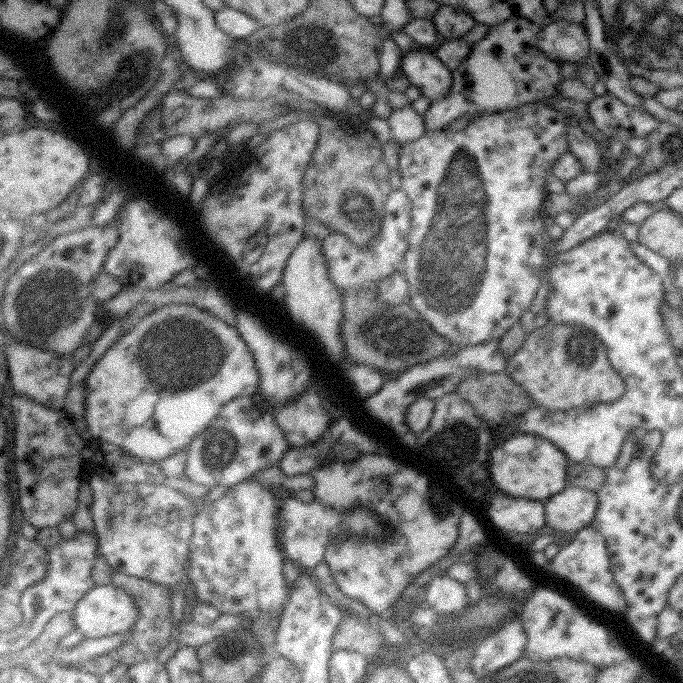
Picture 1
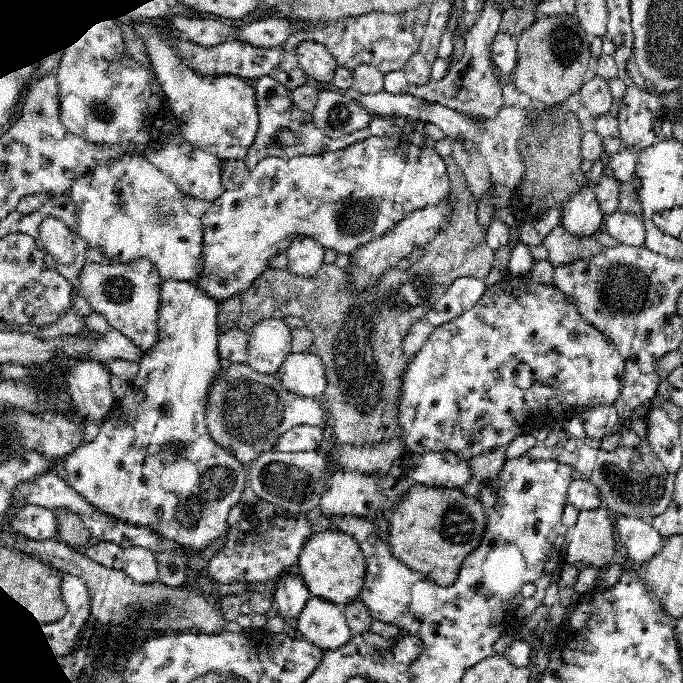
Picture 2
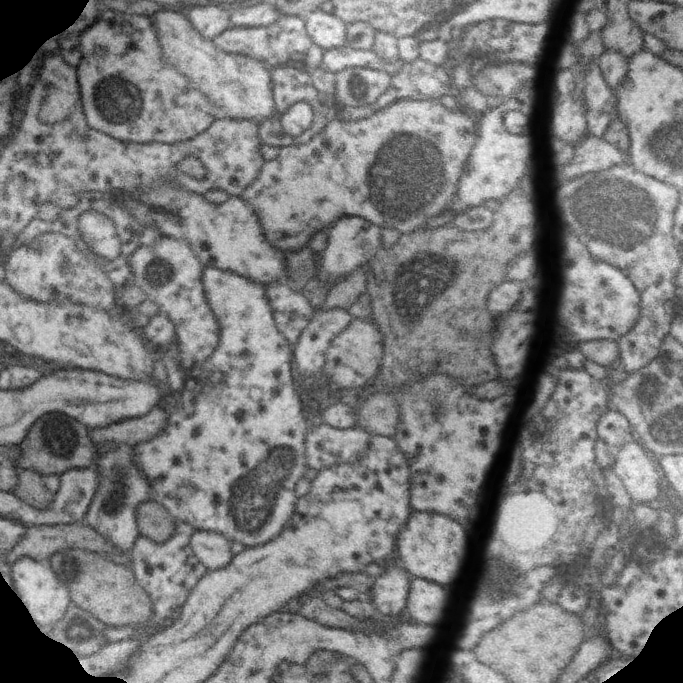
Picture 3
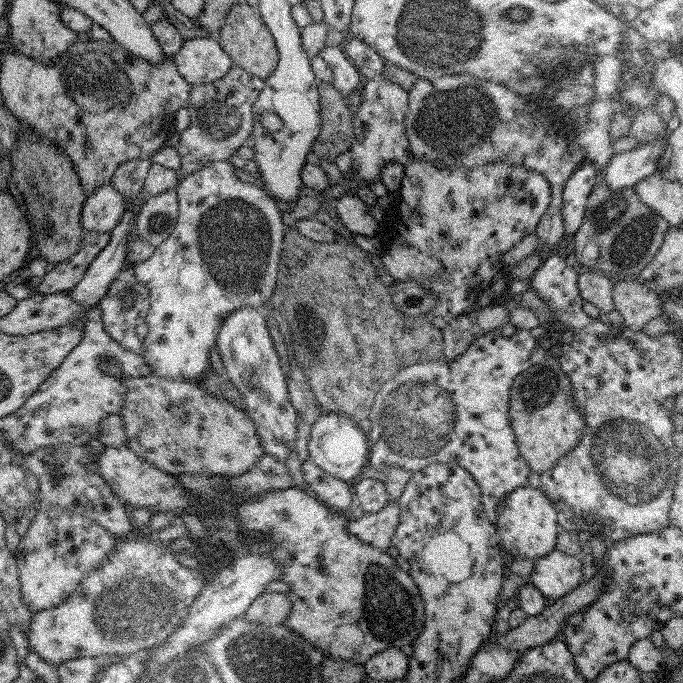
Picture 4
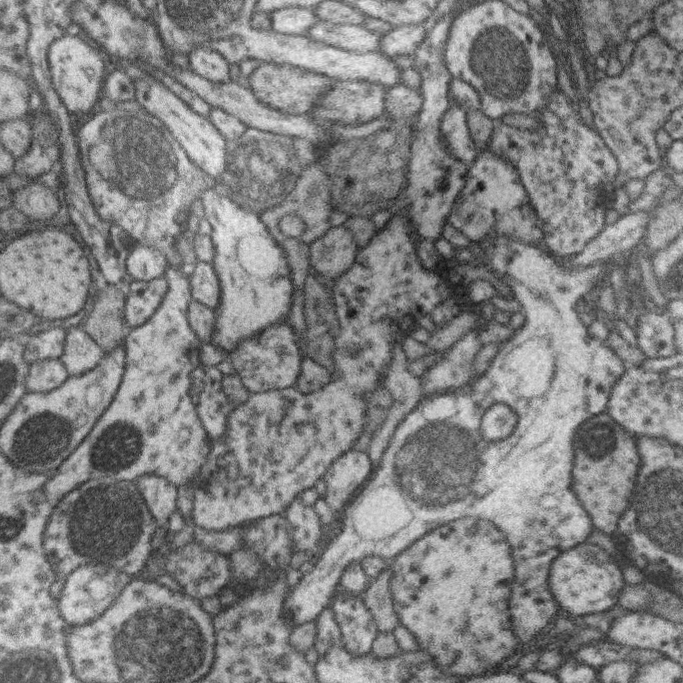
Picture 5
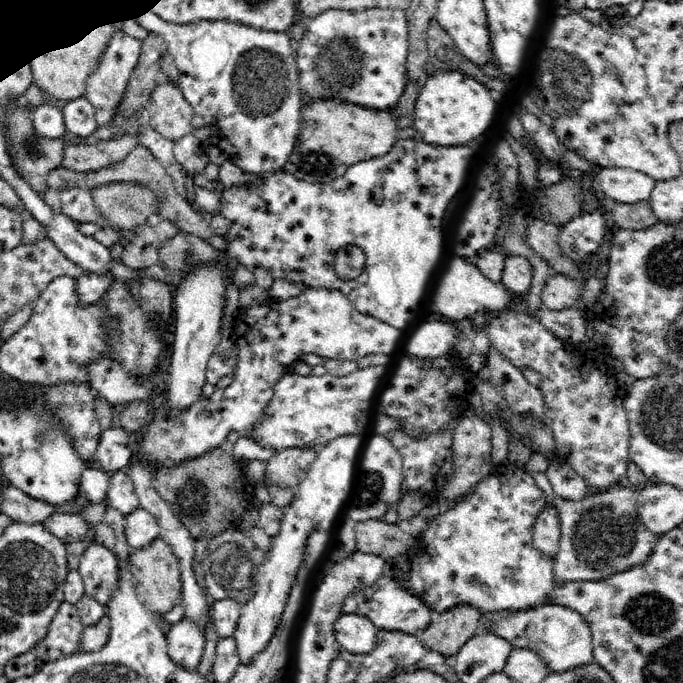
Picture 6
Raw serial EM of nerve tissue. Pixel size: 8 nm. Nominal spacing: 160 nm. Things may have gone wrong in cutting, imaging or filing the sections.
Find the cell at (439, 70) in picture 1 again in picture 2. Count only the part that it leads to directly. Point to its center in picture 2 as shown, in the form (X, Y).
(582, 218)

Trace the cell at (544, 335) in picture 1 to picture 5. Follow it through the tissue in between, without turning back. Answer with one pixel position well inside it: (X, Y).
(607, 457)

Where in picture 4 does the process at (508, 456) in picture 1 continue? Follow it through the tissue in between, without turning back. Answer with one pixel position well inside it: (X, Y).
(528, 524)

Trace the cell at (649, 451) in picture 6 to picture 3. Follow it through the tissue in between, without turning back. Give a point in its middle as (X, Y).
(92, 340)

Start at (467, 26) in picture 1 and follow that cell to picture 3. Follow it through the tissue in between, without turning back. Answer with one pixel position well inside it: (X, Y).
(594, 155)

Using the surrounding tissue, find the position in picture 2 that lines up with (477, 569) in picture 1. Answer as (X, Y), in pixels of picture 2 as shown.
(174, 575)

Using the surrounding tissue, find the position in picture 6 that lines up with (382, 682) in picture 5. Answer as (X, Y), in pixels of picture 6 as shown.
(582, 200)

